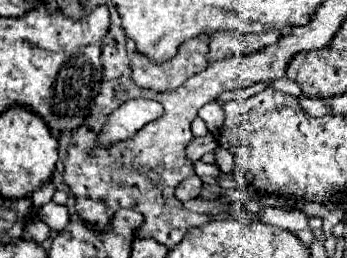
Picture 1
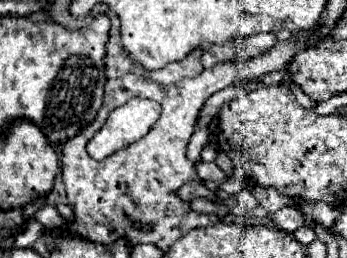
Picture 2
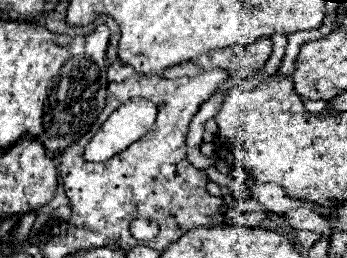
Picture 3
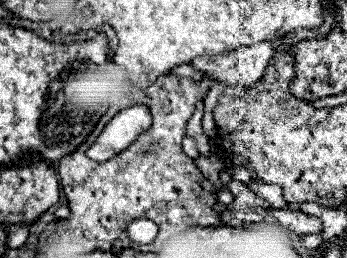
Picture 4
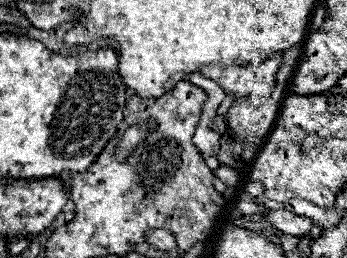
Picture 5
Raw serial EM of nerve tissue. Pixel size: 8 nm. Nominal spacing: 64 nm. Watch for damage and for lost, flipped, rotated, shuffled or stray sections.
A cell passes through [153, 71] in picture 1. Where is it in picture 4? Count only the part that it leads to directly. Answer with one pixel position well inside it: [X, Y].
[185, 70]

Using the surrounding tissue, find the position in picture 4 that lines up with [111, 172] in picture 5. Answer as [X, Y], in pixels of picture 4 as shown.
[97, 167]

